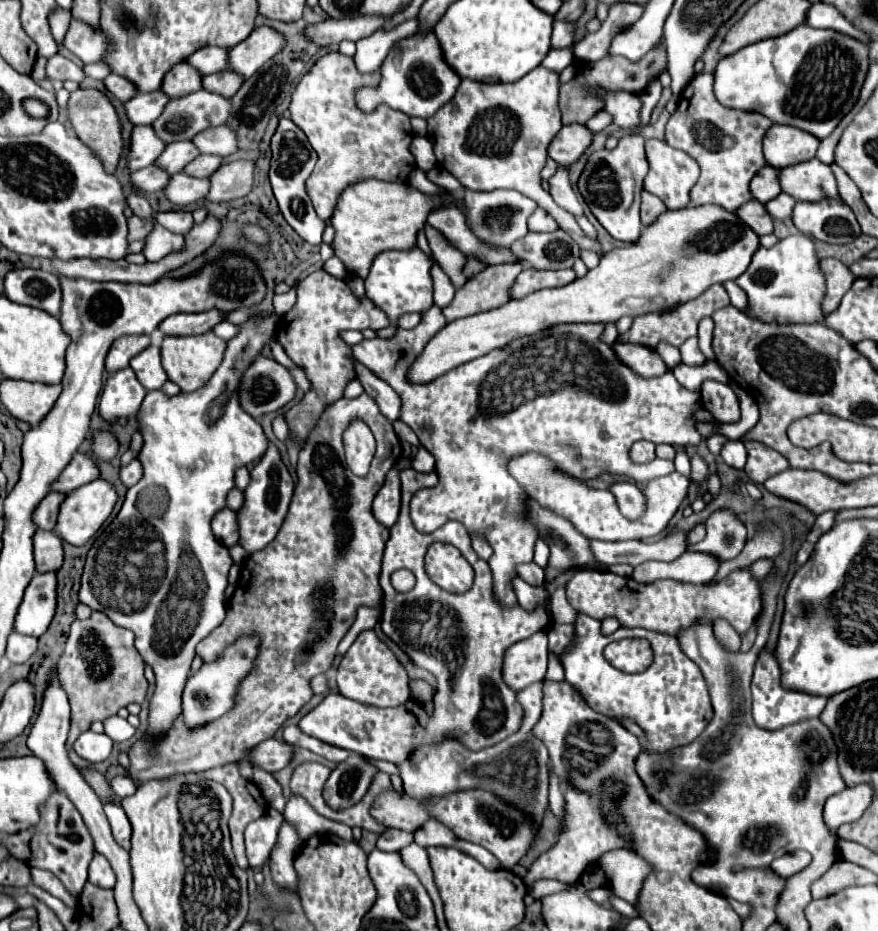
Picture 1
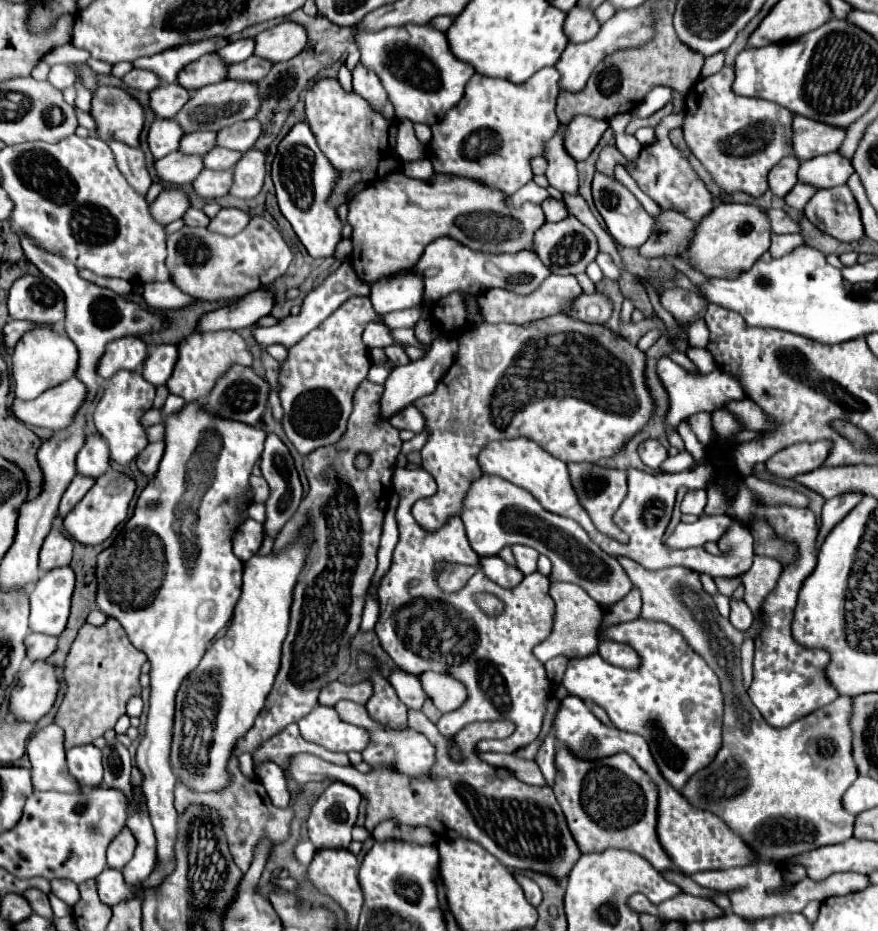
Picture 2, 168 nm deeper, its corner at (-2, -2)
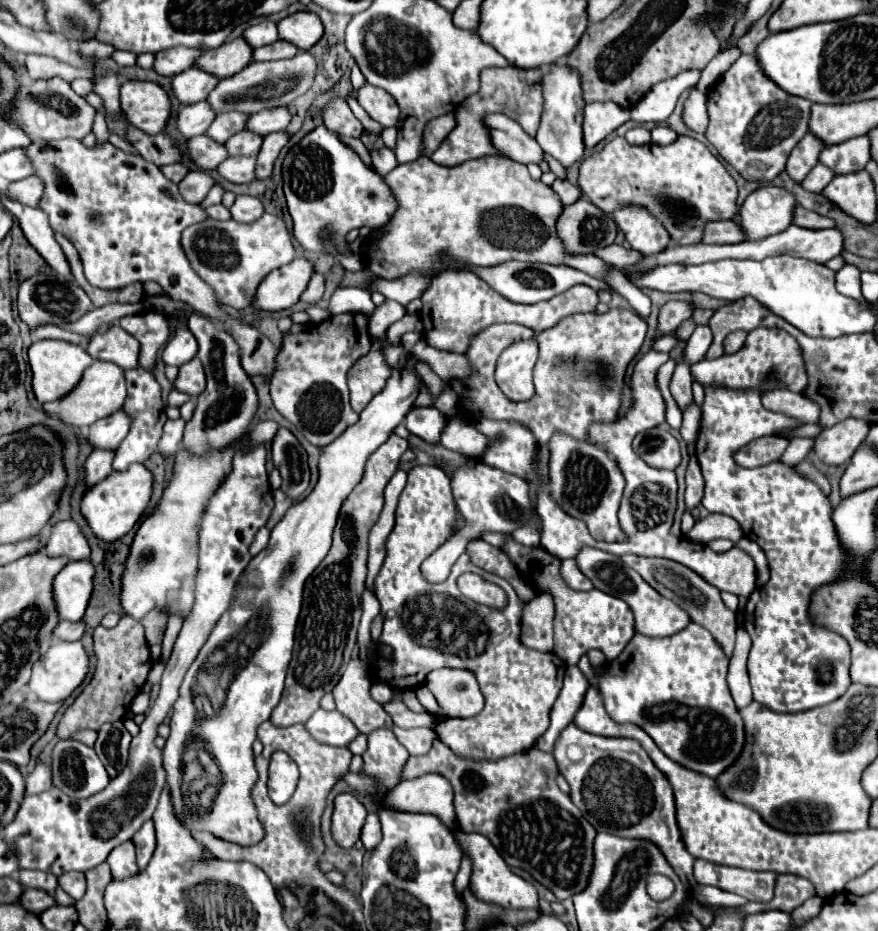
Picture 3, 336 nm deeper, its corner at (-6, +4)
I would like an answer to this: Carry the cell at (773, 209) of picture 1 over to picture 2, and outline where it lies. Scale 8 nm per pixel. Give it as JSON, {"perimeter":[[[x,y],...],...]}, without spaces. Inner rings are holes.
{"perimeter":[[[796,183],[796,187],[784,197],[784,201],[788,203],[788,207],[794,207],[798,211],[804,209],[804,205],[808,203],[808,199],[816,193],[816,187],[812,185],[804,185],[804,183]]]}

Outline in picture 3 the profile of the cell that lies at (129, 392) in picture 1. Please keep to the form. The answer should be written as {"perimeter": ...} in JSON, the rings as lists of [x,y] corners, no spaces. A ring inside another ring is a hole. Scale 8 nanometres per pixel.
{"perimeter":[[[140,367],[130,369],[130,371],[126,371],[126,383],[128,383],[128,397],[126,397],[126,403],[122,409],[132,415],[132,427],[130,427],[130,433],[126,435],[126,439],[116,449],[114,471],[124,471],[124,469],[128,469],[130,463],[146,461],[156,451],[162,427],[168,419],[164,413],[164,403],[160,399],[160,385],[152,373],[146,373]]]}

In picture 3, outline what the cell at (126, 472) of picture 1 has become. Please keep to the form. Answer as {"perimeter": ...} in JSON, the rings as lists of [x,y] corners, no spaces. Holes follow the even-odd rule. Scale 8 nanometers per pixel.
{"perimeter":[[[168,419],[164,425],[164,435],[160,439],[158,451],[162,455],[178,451],[182,447],[182,431],[184,431],[184,419],[174,419],[174,421]]]}

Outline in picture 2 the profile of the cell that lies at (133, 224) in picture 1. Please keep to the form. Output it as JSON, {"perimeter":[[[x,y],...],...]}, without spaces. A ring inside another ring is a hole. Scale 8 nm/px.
{"perimeter":[[[176,189],[162,191],[158,195],[158,199],[152,203],[152,217],[158,223],[168,225],[168,223],[180,219],[188,207],[190,207],[188,197],[182,191],[176,191]]]}

